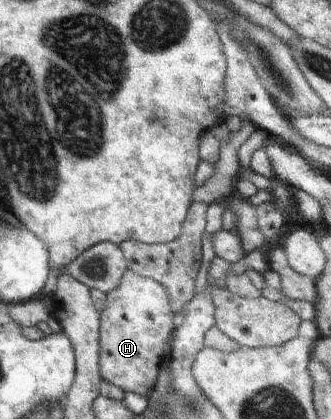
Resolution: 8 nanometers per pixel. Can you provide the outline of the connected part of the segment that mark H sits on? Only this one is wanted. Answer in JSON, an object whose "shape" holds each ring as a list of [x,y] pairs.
{"shape":[[[129,269],[123,273],[119,286],[107,294],[105,309],[100,312],[99,372],[102,380],[145,396],[157,382],[165,344],[173,327],[173,306],[167,290],[153,278],[139,276]]]}

